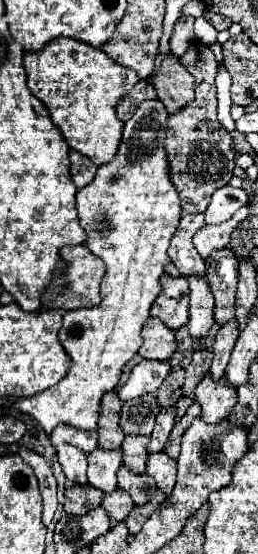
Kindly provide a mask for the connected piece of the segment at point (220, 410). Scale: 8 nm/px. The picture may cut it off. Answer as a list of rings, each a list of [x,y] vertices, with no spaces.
[[[207,373],[195,389],[195,399],[201,405],[201,419],[207,423],[219,423],[229,417],[237,401],[237,389],[227,385],[227,377],[213,379]]]

